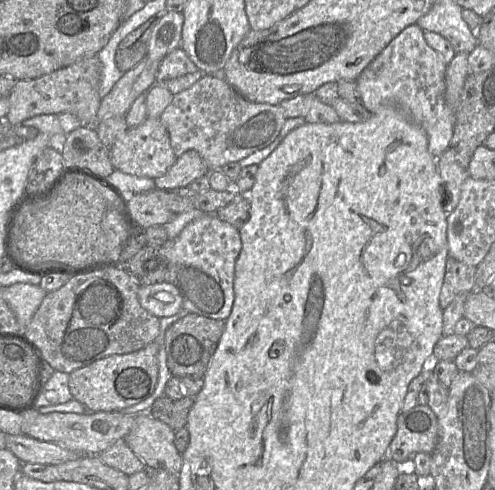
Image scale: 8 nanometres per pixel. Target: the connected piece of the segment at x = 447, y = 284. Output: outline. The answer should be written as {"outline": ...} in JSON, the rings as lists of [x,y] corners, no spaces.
{"outline":[[[448,257],[439,303],[444,310],[458,295],[470,294],[475,289],[476,267]]]}

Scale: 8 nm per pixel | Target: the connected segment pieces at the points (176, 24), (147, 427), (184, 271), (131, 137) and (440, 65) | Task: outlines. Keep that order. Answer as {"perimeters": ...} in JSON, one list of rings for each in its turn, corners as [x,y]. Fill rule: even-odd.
{"perimeters":[[[[167,11],[158,16],[151,30],[146,58],[162,61],[173,50],[180,48],[183,24],[183,13]]],[[[138,414],[125,442],[146,466],[178,474],[182,467],[182,454],[174,445],[174,432],[149,414]]],[[[206,214],[190,222],[174,240],[168,240],[166,244],[160,247],[161,253],[167,259],[165,282],[178,289],[182,298],[182,309],[216,320],[225,321],[228,318],[234,302],[235,262],[241,248],[239,230],[219,219],[216,214]]],[[[147,118],[142,124],[130,128],[110,150],[114,170],[137,177],[156,179],[167,173],[177,157],[170,144],[167,129],[159,118]]],[[[412,24],[398,34],[356,79],[362,105],[370,112],[383,105],[398,107],[425,132],[428,150],[436,159],[449,148],[454,126],[454,116],[445,99],[446,67],[443,57],[427,44],[424,31],[417,24]]]]}

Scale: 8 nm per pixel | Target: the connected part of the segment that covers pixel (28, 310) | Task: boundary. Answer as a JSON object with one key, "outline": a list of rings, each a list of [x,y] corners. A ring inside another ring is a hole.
{"outline":[[[16,283],[2,287],[2,296],[15,314],[23,333],[38,310],[47,292],[39,285]]]}

